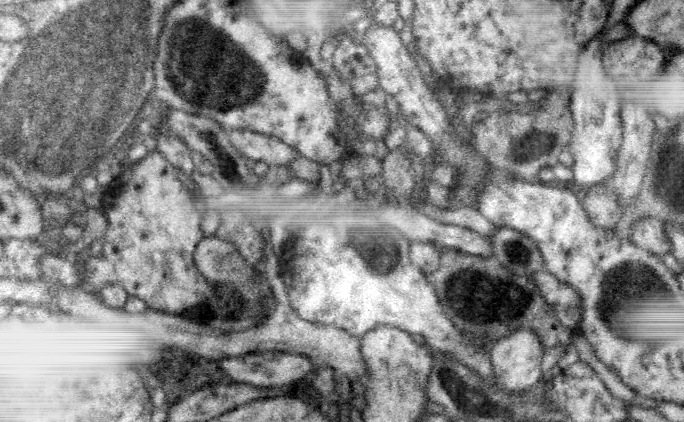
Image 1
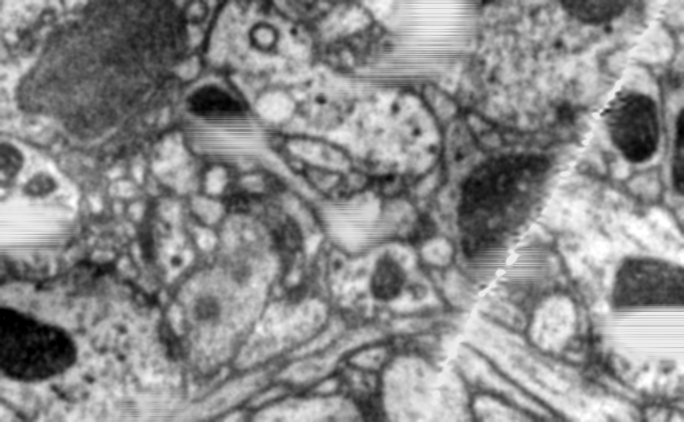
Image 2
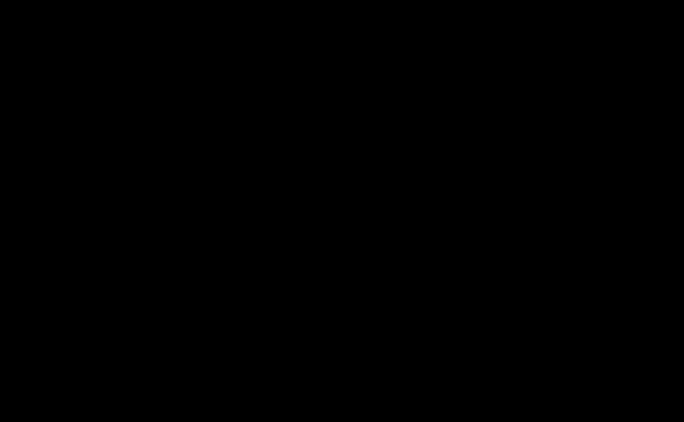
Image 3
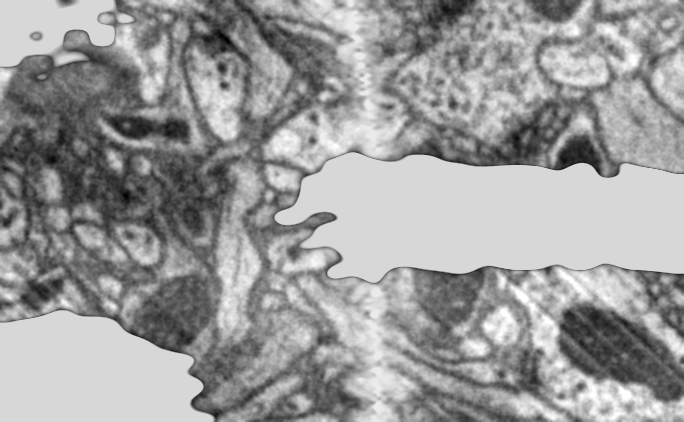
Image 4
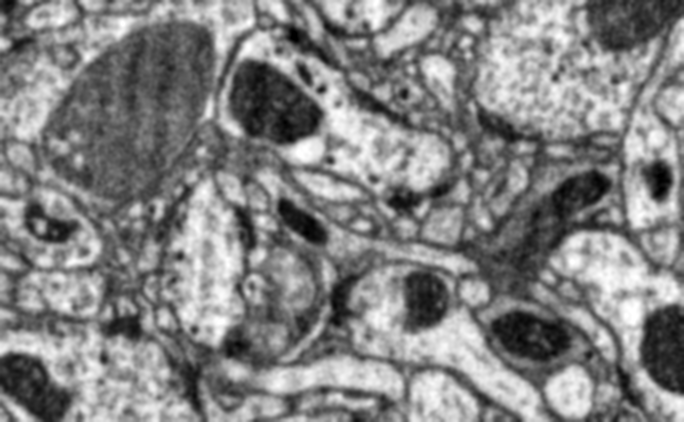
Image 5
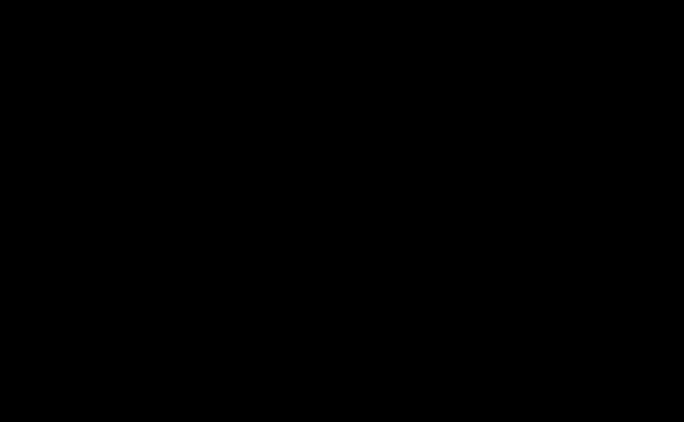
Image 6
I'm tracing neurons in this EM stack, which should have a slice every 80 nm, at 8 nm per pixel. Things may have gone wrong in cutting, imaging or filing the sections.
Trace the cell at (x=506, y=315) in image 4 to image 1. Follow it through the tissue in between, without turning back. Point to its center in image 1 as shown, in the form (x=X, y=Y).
(x=518, y=358)

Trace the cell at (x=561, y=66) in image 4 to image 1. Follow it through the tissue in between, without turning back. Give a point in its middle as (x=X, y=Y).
(x=633, y=62)

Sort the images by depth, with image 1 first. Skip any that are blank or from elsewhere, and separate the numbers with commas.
1, 5, 2, 4

